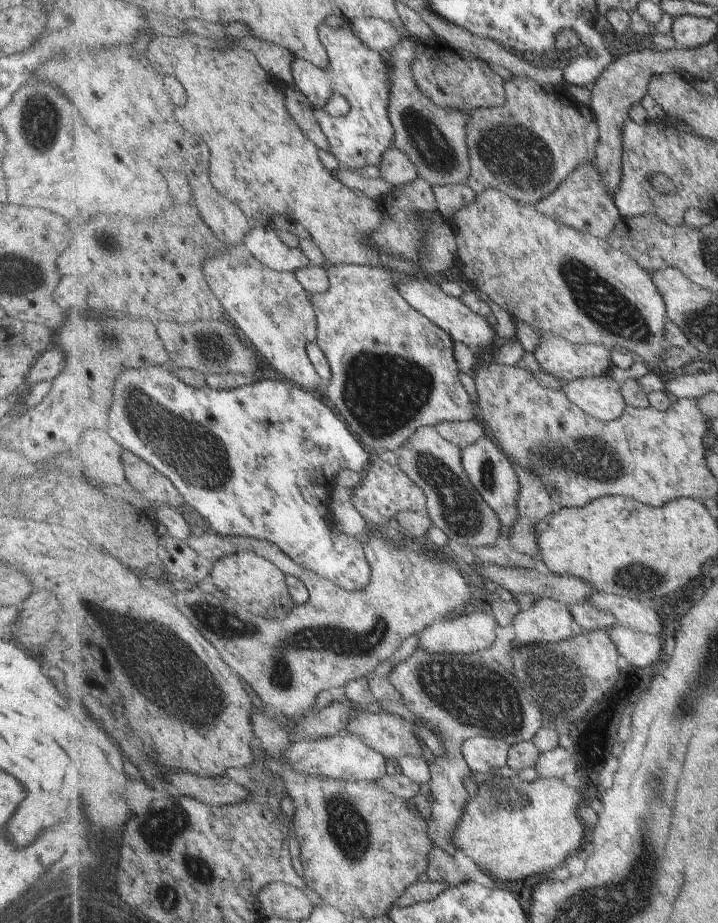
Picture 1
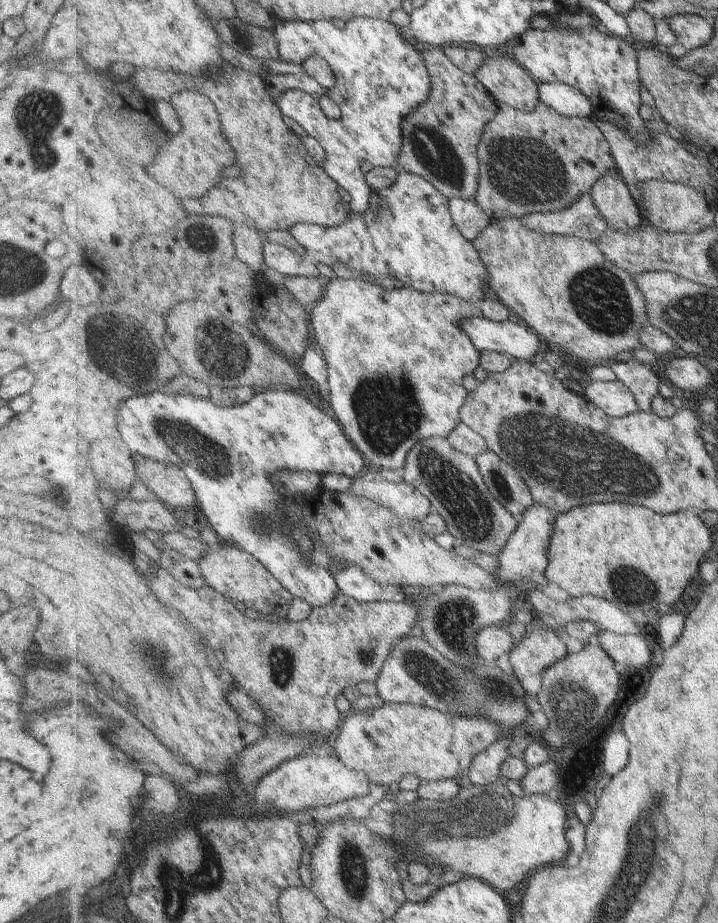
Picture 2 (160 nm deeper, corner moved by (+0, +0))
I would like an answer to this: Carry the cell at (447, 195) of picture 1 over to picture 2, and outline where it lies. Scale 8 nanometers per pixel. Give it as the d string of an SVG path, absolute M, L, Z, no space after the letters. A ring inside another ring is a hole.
M449 199L455 224L467 239L474 241L491 225L490 217L478 202Z

